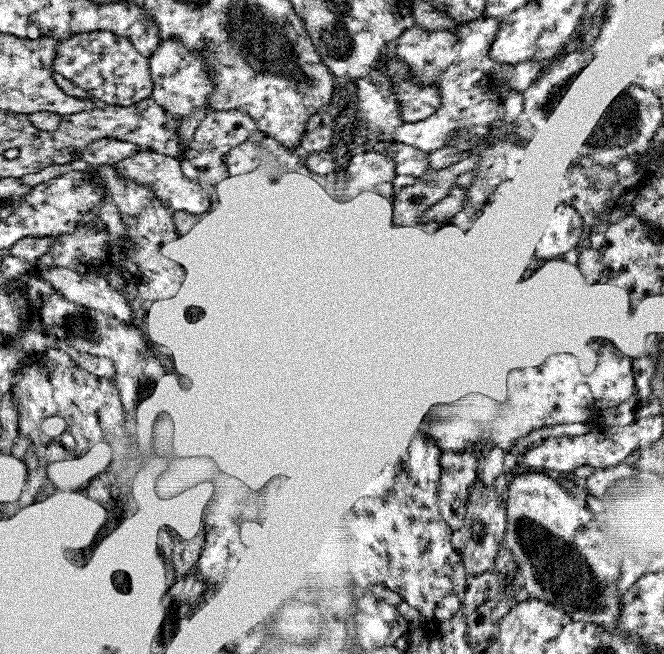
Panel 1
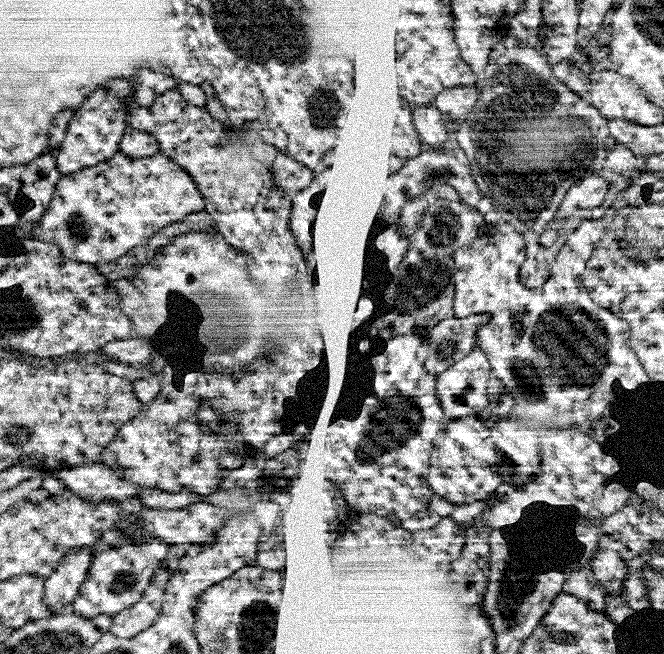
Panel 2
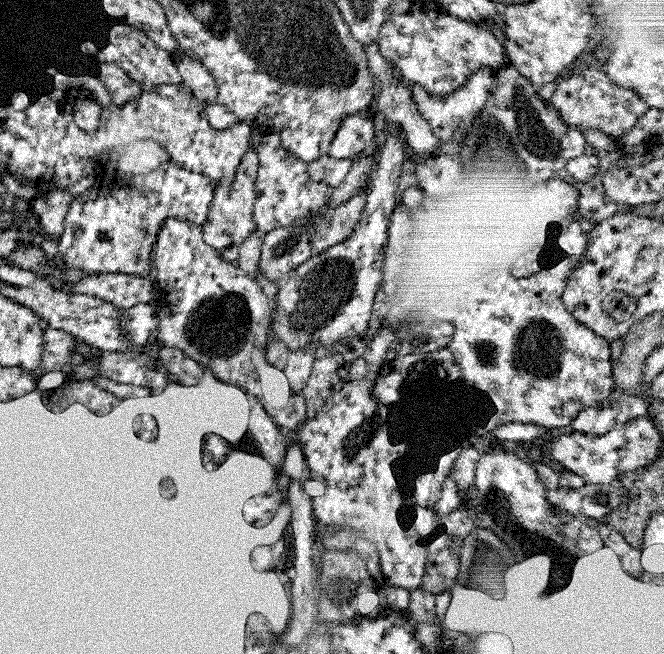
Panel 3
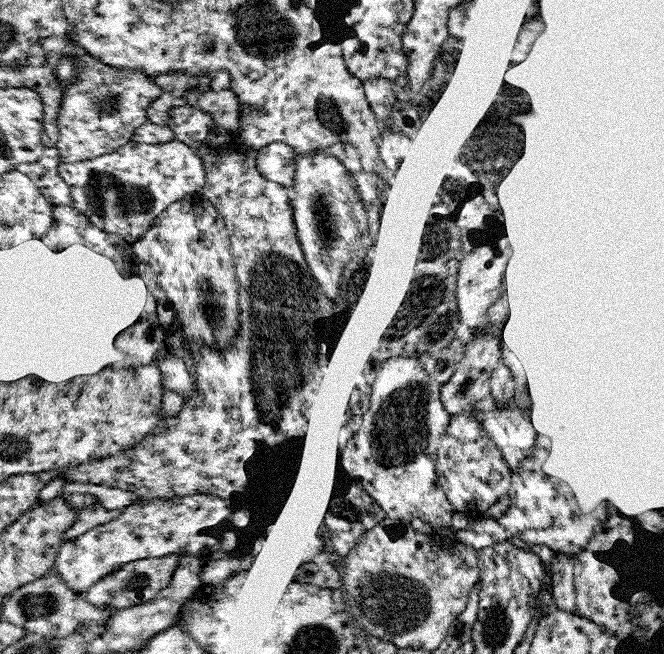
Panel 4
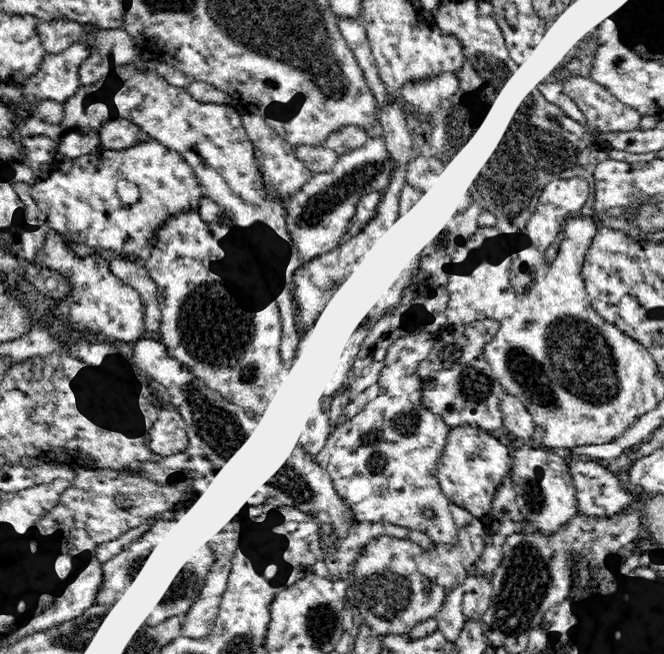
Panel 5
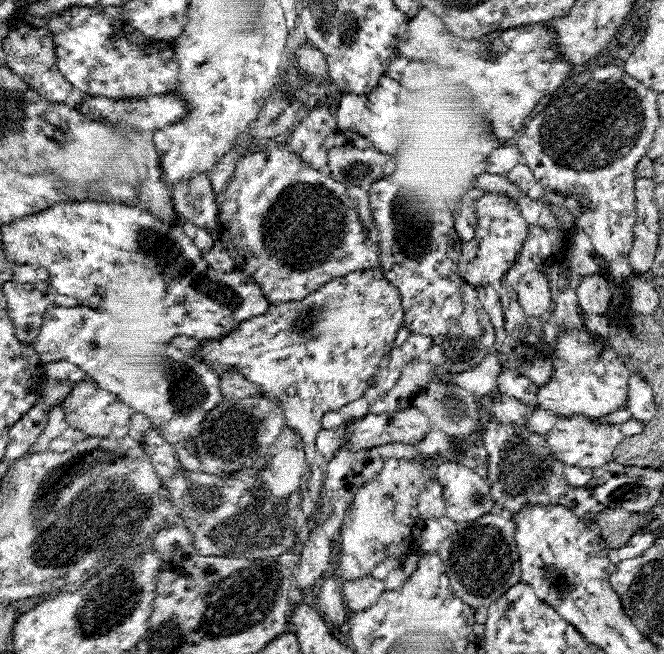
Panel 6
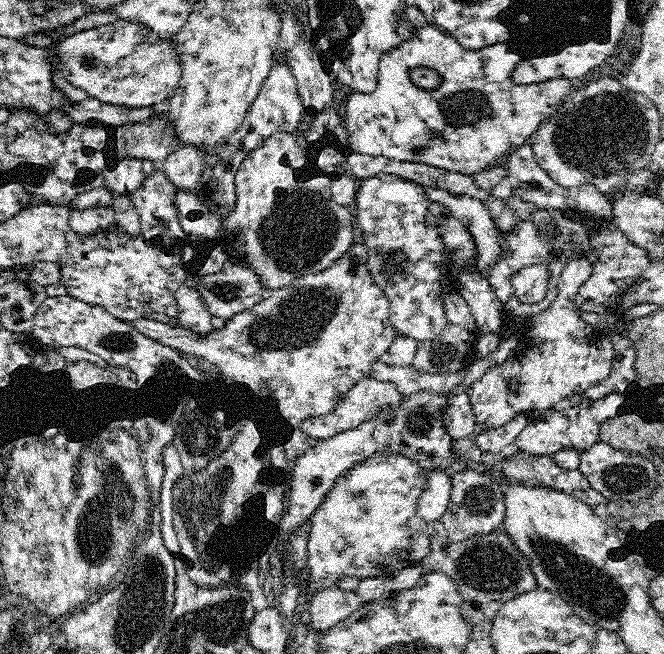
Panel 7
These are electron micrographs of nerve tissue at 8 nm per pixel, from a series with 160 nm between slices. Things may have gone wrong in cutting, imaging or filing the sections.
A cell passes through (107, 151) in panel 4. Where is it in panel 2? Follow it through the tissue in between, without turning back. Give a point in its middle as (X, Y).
(94, 136)

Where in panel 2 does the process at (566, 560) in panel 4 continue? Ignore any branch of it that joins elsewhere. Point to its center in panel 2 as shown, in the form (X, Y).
(583, 585)

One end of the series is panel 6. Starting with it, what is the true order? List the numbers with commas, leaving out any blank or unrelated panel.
6, 7, 1, 3, 5, 2, 4

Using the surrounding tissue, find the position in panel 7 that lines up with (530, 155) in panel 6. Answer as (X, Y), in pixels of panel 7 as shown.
(537, 165)

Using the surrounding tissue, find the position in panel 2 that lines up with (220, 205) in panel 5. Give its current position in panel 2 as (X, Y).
(215, 221)

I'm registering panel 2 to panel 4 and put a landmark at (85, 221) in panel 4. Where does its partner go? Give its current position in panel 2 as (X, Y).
(57, 251)

